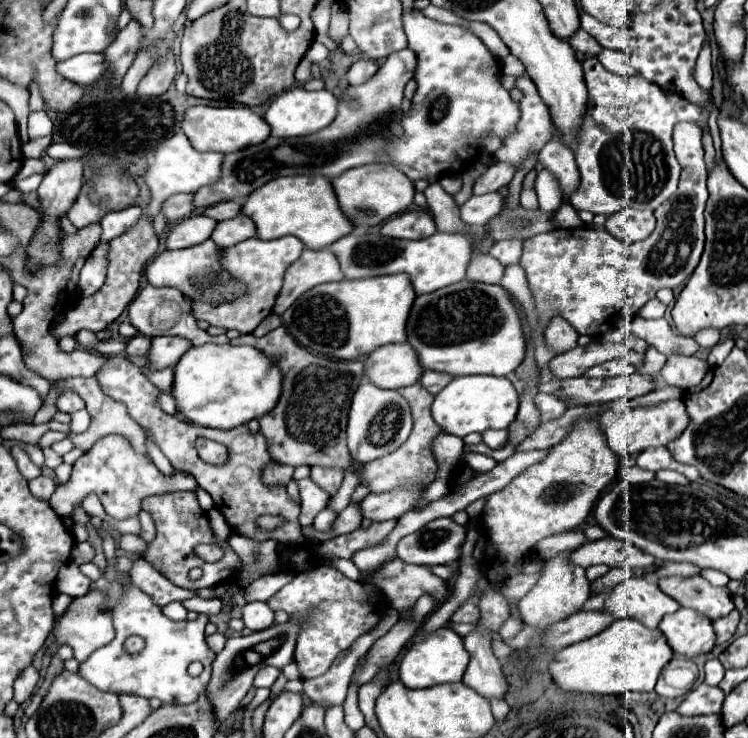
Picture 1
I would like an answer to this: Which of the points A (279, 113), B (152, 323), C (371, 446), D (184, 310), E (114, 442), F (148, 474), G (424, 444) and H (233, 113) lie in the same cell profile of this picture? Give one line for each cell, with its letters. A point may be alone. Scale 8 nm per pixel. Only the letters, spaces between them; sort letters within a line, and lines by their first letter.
A
B D
C
E F
G
H

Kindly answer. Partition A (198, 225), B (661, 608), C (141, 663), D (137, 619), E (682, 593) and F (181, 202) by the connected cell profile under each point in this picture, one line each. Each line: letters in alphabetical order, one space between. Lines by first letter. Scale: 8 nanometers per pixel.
A
B
C D
E
F

